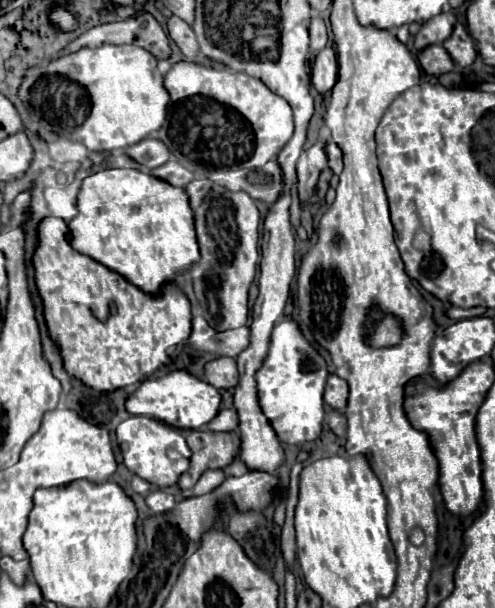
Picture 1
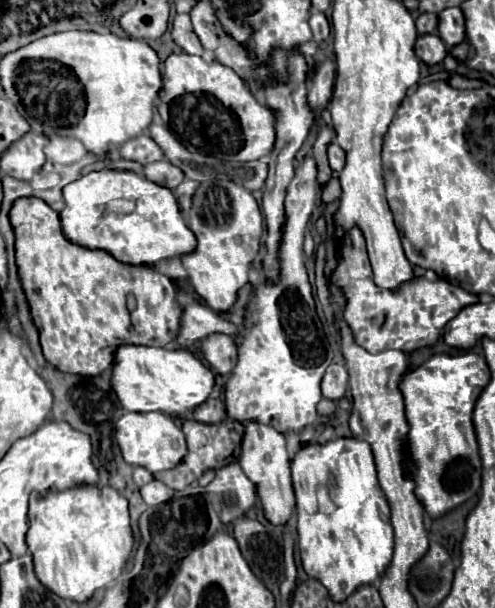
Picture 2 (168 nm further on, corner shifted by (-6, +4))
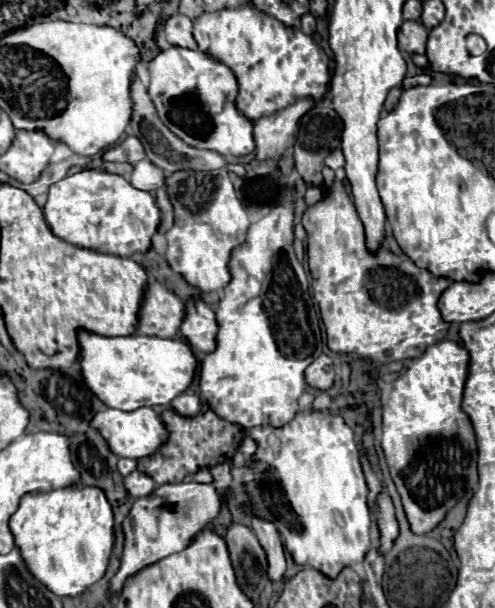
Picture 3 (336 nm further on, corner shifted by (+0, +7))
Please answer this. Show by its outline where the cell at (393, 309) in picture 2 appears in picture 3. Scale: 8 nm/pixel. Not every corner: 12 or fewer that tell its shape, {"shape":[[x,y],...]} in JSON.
{"shape":[[342,181],[302,225],[332,353],[420,357],[448,287],[366,249]]}

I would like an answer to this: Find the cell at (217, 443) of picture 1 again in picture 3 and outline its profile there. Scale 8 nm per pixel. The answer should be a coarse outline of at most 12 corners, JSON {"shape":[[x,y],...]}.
{"shape":[[214,411],[160,417],[168,441],[138,471],[156,485],[180,483],[232,459],[240,425]]}

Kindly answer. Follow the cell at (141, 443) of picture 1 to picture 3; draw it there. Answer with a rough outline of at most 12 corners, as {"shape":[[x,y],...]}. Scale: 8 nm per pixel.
{"shape":[[152,407],[104,409],[92,427],[118,457],[152,455],[168,437]]}

